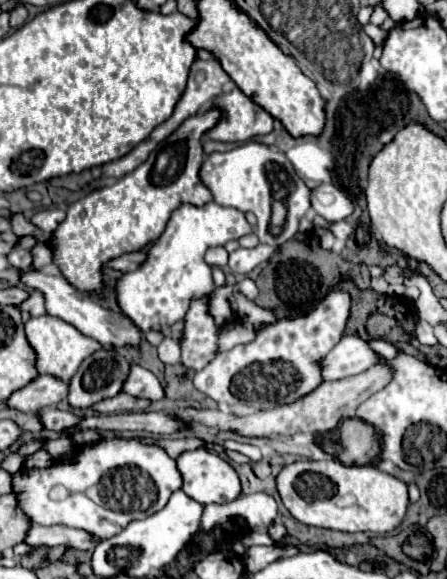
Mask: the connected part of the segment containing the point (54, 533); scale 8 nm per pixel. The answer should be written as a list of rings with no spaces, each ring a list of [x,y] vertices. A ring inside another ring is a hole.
[[[35,526],[27,534],[27,544],[31,546],[67,546],[67,548],[79,548],[79,550],[93,550],[101,538],[95,538],[95,534],[87,534],[85,530],[75,530],[69,526]]]

